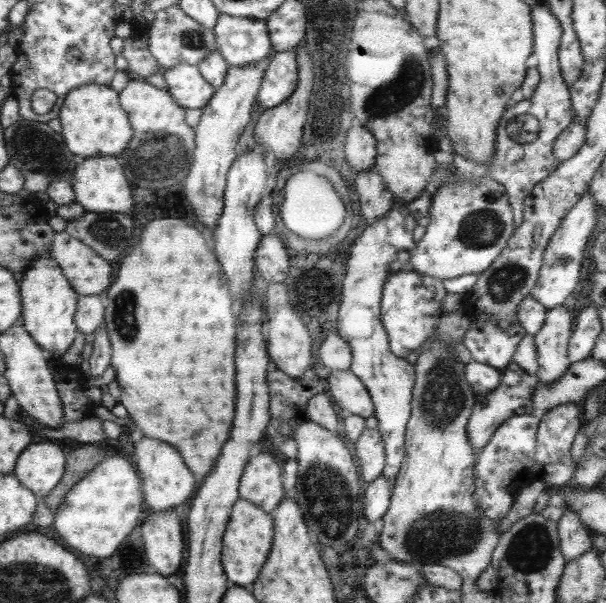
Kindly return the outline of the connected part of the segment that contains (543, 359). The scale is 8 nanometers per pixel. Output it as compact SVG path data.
M566 306L547 309L544 324L534 335L540 383L558 381L571 365L567 349L574 320L574 313Z

